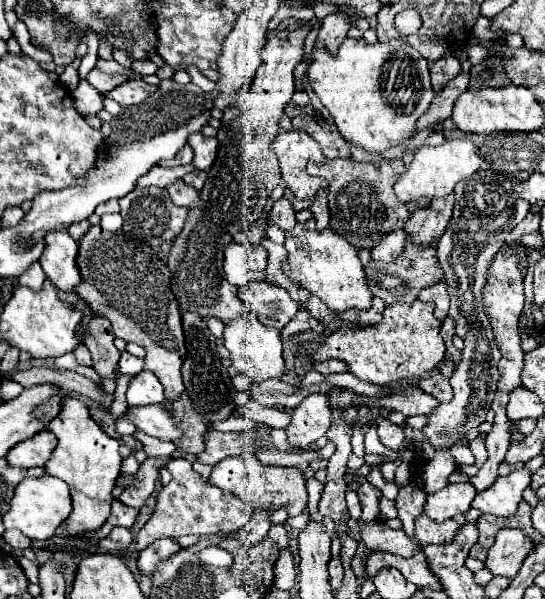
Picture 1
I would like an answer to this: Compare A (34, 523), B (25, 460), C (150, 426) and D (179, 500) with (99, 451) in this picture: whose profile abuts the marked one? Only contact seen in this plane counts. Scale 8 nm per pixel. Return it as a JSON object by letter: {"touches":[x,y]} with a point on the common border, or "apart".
{"A":{"touches":[67,487]},"B":{"touches":[54,447]},"C":"apart","D":"apart"}

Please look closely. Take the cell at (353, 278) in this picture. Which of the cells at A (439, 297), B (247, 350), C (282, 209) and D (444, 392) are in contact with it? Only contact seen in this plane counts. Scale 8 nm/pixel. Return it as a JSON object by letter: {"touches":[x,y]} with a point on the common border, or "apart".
{"A":"apart","B":"apart","C":{"touches":[292,227]},"D":"apart"}

